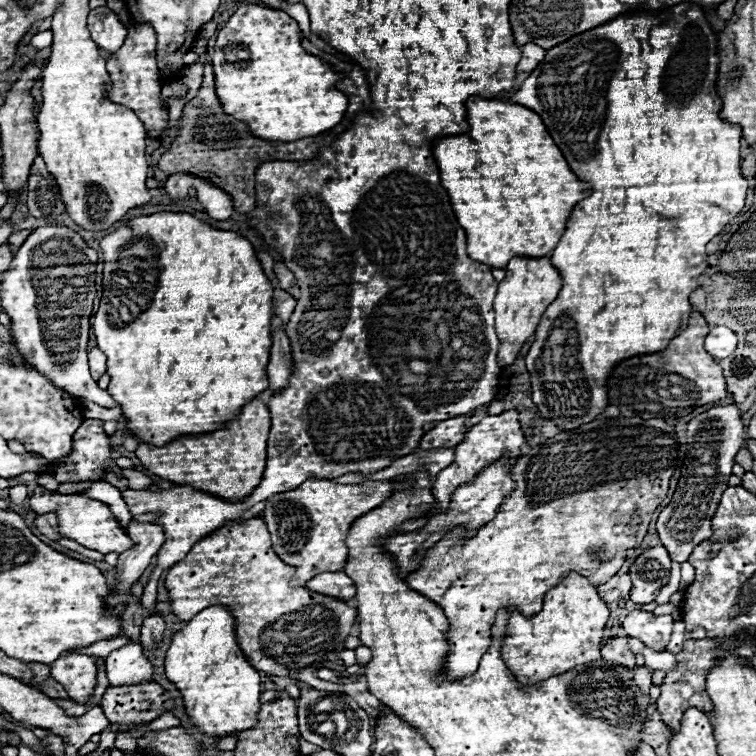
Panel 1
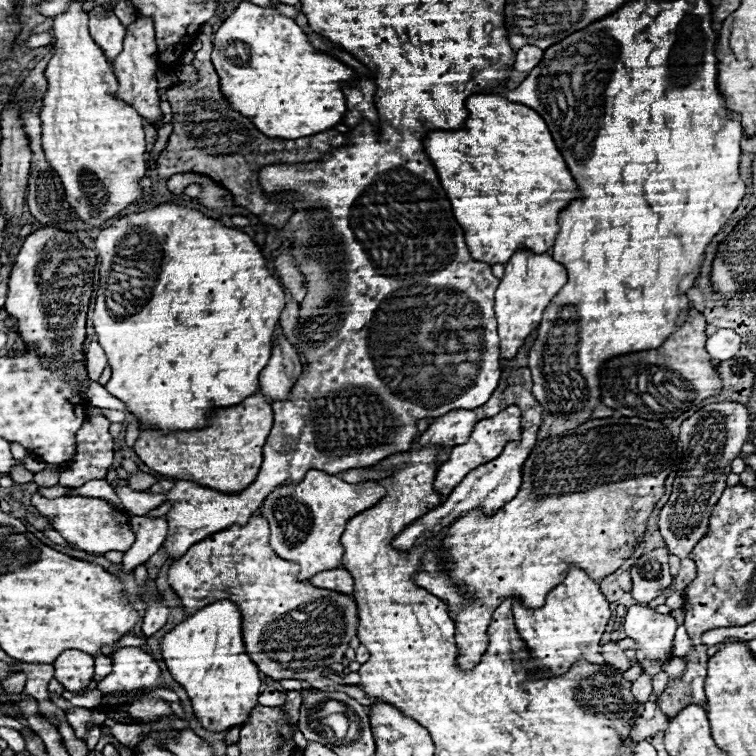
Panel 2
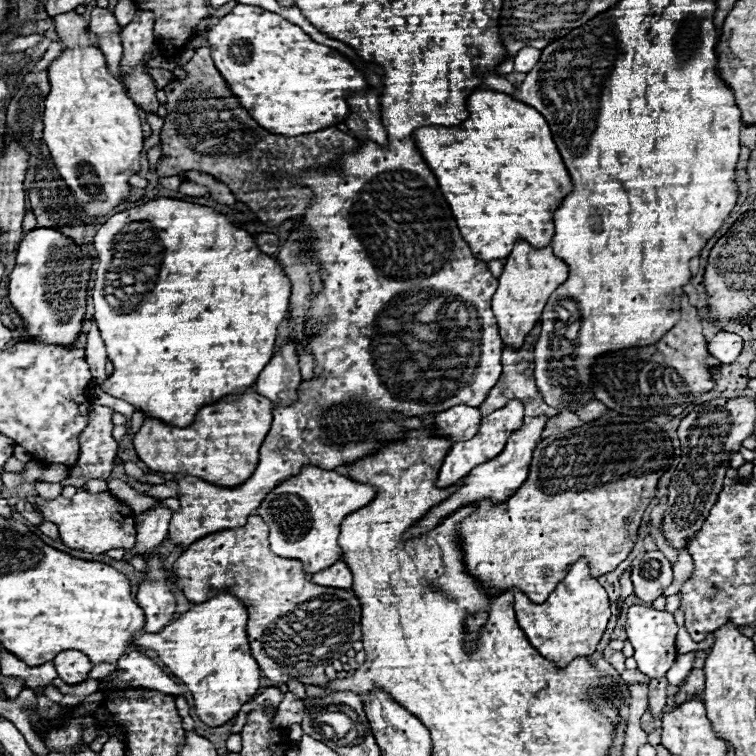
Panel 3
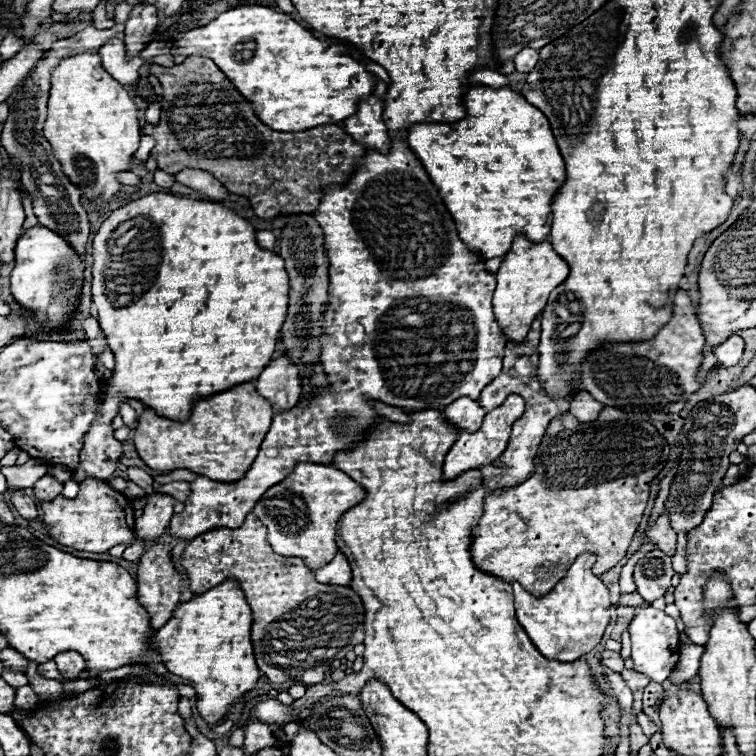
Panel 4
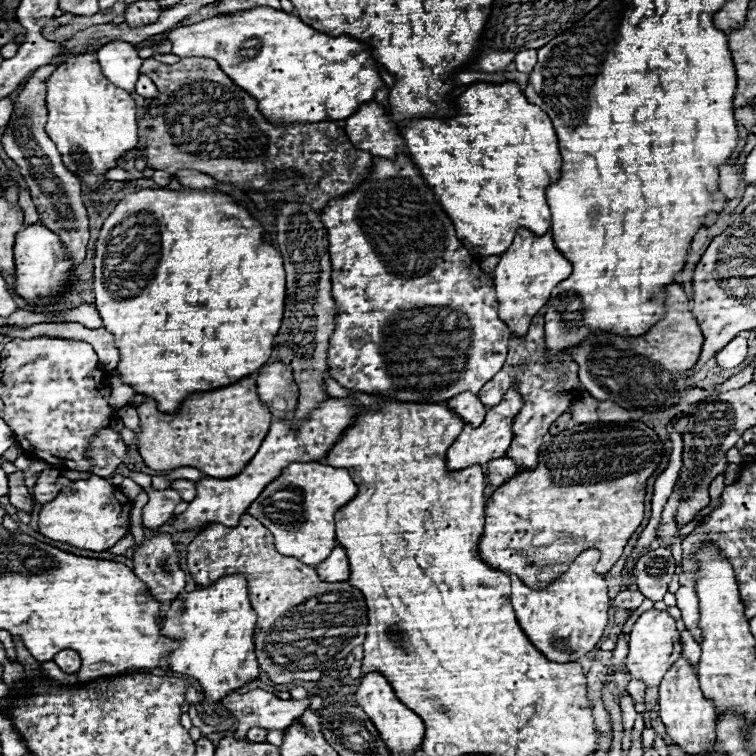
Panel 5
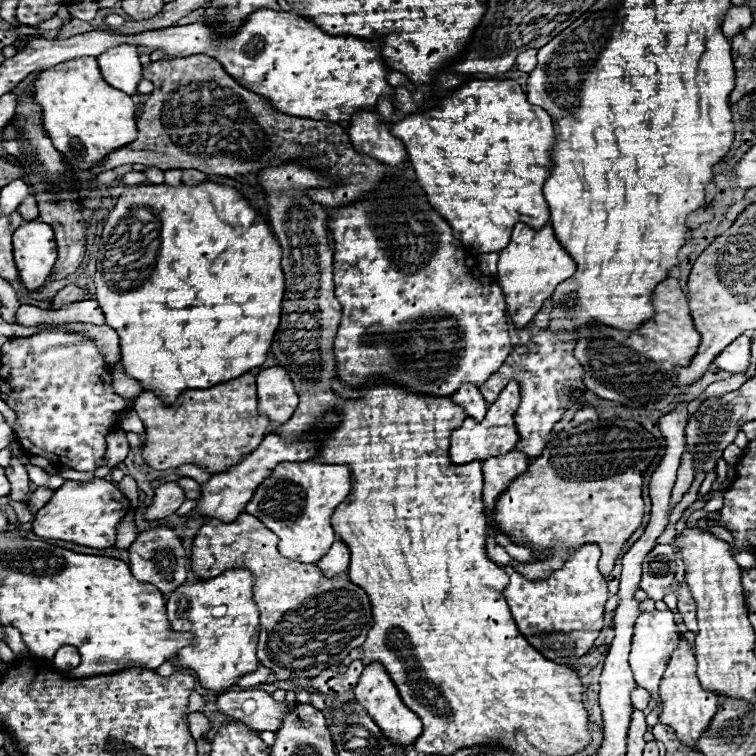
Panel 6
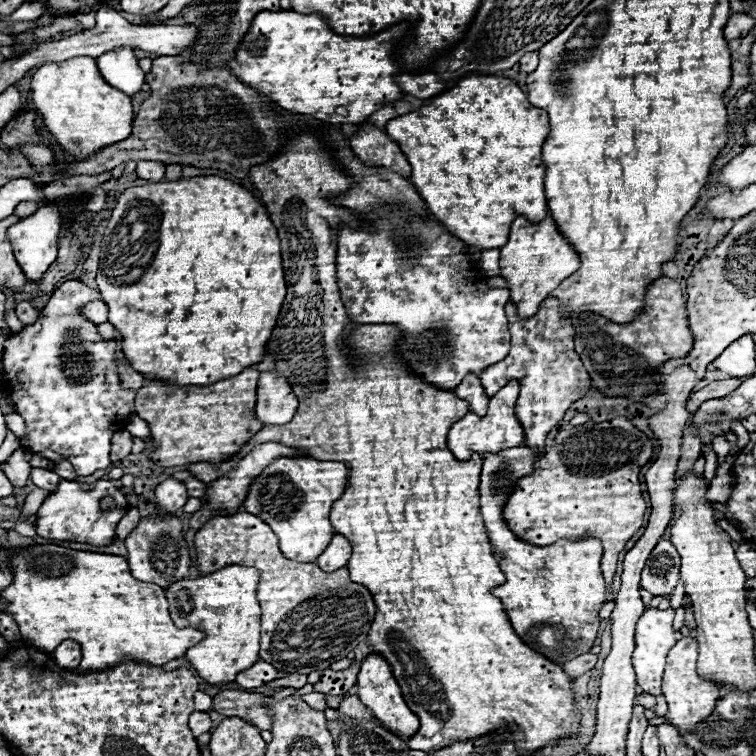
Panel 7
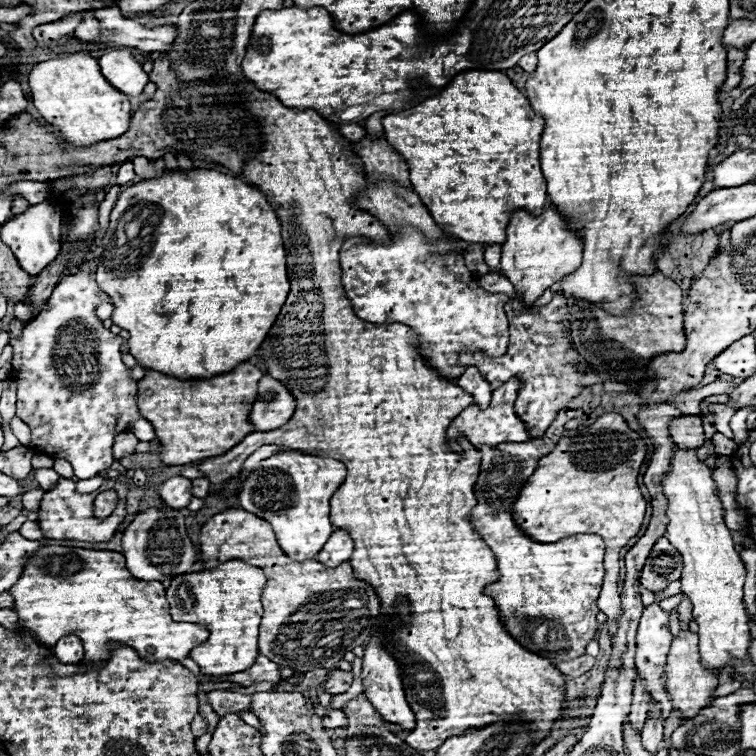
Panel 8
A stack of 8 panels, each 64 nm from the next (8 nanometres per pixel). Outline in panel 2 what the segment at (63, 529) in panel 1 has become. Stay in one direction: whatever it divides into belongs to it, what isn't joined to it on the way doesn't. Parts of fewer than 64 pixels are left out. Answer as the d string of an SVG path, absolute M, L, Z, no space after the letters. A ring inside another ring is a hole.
M40 494L32 496L32 506L50 520L50 524L78 550L92 554L106 554L110 550L126 552L134 544L134 532L130 528L130 514L112 508L102 498L88 496L60 496L60 498L44 498Z

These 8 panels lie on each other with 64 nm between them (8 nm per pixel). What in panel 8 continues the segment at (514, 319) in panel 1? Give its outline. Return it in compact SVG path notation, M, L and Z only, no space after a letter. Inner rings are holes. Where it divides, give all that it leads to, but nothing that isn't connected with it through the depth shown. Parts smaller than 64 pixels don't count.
M552 204L544 208L538 216L526 210L514 210L510 224L506 228L506 242L502 244L502 274L514 284L516 294L526 306L544 294L554 282L578 270L582 262L582 238L574 232L566 220Z

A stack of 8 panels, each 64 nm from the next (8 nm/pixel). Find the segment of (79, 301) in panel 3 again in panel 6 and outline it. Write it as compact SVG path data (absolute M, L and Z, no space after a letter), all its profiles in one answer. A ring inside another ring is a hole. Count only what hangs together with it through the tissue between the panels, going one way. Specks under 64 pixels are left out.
M30 220L12 235L13 255L26 290L44 286L56 264L56 240L50 224Z

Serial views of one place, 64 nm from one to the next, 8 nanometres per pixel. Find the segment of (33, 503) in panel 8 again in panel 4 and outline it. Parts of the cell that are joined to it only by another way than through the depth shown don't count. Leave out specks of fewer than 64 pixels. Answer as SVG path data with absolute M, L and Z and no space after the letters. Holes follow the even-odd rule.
M44 474L36 484L34 484L34 496L40 502L50 502L62 492L62 482L58 482L54 476Z

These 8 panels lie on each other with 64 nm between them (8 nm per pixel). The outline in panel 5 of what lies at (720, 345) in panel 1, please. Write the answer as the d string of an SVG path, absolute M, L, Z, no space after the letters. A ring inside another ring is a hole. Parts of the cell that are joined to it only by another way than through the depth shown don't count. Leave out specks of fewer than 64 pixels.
M736 336L716 354L716 362L720 368L738 368L746 360L746 354L748 354L748 340Z

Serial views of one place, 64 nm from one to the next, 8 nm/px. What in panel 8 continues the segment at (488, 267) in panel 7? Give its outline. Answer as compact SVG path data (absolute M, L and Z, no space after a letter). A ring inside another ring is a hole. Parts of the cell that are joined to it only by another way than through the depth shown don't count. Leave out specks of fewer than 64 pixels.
M500 244L486 246L484 260L486 260L486 264L488 264L488 266L492 266L492 268L498 268L498 264L500 264Z

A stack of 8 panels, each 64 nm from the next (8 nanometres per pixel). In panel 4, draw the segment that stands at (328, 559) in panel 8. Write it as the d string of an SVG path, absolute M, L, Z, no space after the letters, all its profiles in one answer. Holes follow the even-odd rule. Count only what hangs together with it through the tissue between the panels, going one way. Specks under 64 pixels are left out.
M338 552L332 562L316 570L316 580L320 584L338 584L338 586L348 586L350 584L350 566L348 560L342 552Z

